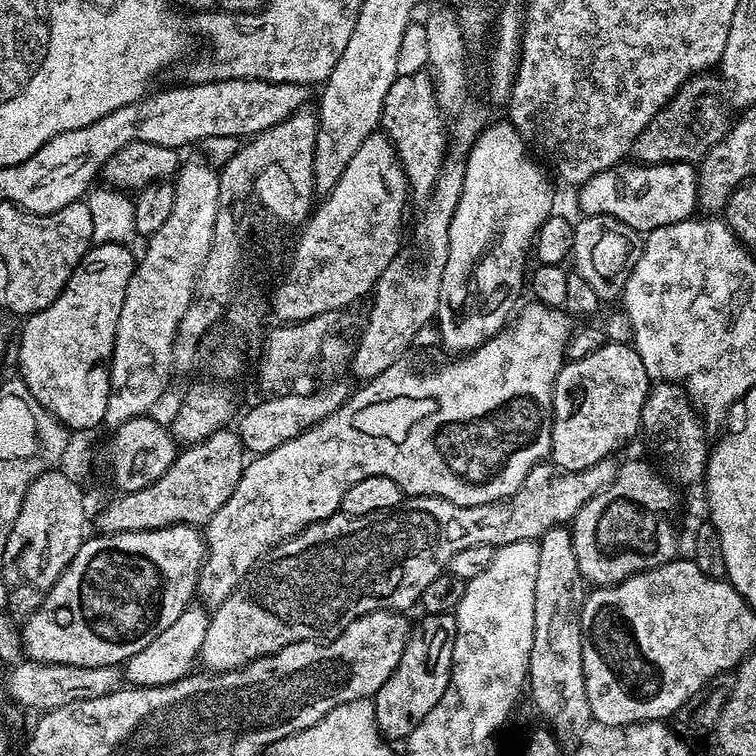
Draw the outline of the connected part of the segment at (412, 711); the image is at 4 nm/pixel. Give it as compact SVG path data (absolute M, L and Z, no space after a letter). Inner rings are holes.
M428 614L420 625L413 627L408 634L408 641L402 650L402 658L398 666L386 678L386 682L376 692L376 725L380 727L380 735L389 741L407 741L408 735L438 706L442 694L446 694L446 686L452 673L452 655L456 641L456 618L452 614Z

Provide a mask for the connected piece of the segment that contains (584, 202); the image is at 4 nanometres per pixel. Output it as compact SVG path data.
M621 162L616 165L615 168L607 168L602 170L598 174L594 174L594 178L590 178L584 184L579 185L578 192L580 192L580 197L577 198L576 204L581 208L583 215L587 216L609 216L610 219L617 220L618 223L625 224L626 226L632 228L634 232L641 234L647 234L653 232L656 228L661 228L662 226L670 226L671 224L678 223L679 220L689 219L693 215L692 211L697 211L698 208L698 172L695 167L692 168L691 163L688 162L677 162L674 164L642 164L639 162Z

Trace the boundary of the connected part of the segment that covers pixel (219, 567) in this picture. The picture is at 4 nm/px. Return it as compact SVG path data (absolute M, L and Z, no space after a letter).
M529 302L528 305L525 306L524 309L521 307L519 309L518 315L515 317L516 325L505 327L504 331L497 334L497 336L491 336L487 342L485 342L482 346L478 346L474 349L473 352L461 355L459 358L452 358L452 361L449 364L444 364L441 368L419 368L416 364L408 364L409 361L407 359L399 360L398 362L394 362L394 366L390 366L390 370L382 370L382 374L378 374L374 379L361 383L359 385L360 389L353 391L345 404L340 407L338 410L334 410L334 414L330 414L330 418L326 418L320 424L316 424L310 430L306 430L302 434L298 434L298 438L290 438L290 442L282 442L282 446L274 446L274 450L270 450L266 454L262 454L261 456L252 456L251 459L247 461L244 465L244 472L241 475L241 478L238 479L237 486L234 487L234 492L230 497L226 500L225 504L222 505L218 511L213 514L212 517L207 522L206 525L206 555L204 557L204 565L202 566L202 570L200 571L200 581L198 582L198 586L196 587L196 596L198 597L199 603L201 605L207 606L209 609L215 610L219 608L222 602L226 602L226 598L235 588L243 582L243 580L271 553L272 549L276 547L277 544L283 544L285 540L290 539L291 536L296 536L301 532L303 528L308 528L312 524L316 524L319 520L325 520L326 518L330 518L331 516L337 515L340 512L340 503L342 502L342 498L346 494L346 490L350 490L350 486L354 486L354 482L362 482L362 478L370 478L371 476L385 476L386 478L390 478L394 482L398 482L398 486L400 489L405 492L409 497L415 498L418 496L437 496L438 498L442 498L443 500L449 500L450 502L454 502L458 506L482 506L483 504L494 504L497 502L507 501L509 496L512 496L523 486L524 479L526 478L526 474L530 474L530 470L534 465L541 463L551 453L552 451L552 395L554 394L554 386L556 385L556 379L558 378L558 374L560 373L561 368L564 367L566 363L566 355L565 352L567 350L569 337L572 336L574 331L573 321L570 319L567 311L561 310L559 308L547 308L545 304L538 304L535 302Z

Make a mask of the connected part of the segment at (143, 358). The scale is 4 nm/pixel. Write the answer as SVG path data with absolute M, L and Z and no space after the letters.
M185 159L174 177L174 187L176 193L170 218L166 218L162 230L147 237L145 244L148 245L145 246L144 253L139 253L136 269L126 286L126 298L122 302L122 314L118 318L118 330L114 338L110 394L104 415L104 424L109 429L114 429L135 416L151 413L151 408L159 402L168 379L174 376L172 351L174 338L178 334L178 322L182 322L182 314L186 314L192 297L196 295L196 280L200 277L202 266L210 254L210 242L214 242L214 222L218 218L218 210L222 203L217 169L212 169L204 160Z

